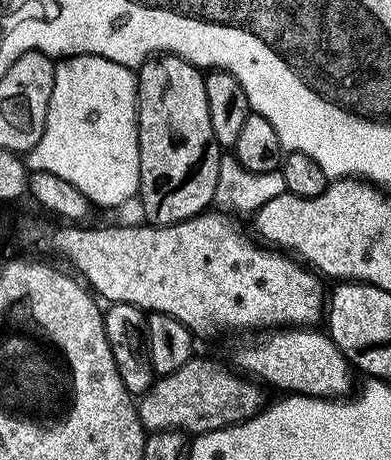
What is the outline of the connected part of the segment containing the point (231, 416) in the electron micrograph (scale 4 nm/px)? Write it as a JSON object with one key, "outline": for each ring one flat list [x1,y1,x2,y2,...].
{"outline":[[193,357,189,361,185,361,185,365,181,365,181,369,156,378,155,382,151,384,151,388,144,395,138,396,137,399,139,420,143,423,144,428,151,433,181,431,194,437,216,431,222,427,232,427,234,423,244,423,246,419,252,419,258,411,264,410,264,388,246,374,228,367,223,363,218,363,215,359]]}

